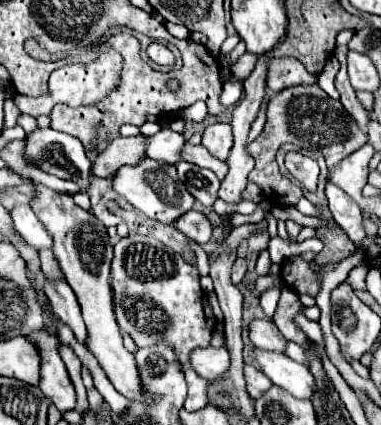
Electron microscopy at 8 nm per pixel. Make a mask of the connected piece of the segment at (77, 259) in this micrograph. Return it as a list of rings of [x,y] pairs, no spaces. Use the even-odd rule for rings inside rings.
[[[29,178],[29,182],[35,186],[35,198],[31,202],[31,208],[37,214],[37,218],[45,224],[47,232],[51,234],[53,252],[61,264],[61,270],[65,272],[67,284],[73,288],[79,304],[81,304],[83,320],[85,320],[87,332],[89,332],[87,348],[99,360],[101,368],[105,370],[107,378],[111,380],[111,384],[115,386],[115,390],[119,394],[123,394],[135,402],[147,402],[147,400],[155,402],[157,400],[155,396],[149,396],[147,392],[143,392],[135,354],[131,354],[123,346],[119,326],[115,322],[113,298],[111,298],[111,276],[109,276],[109,268],[111,268],[111,260],[113,260],[113,246],[109,244],[107,228],[103,226],[101,220],[95,218],[95,214],[79,208],[69,194],[49,190],[47,186],[41,186],[39,182],[35,182],[31,178]]]

